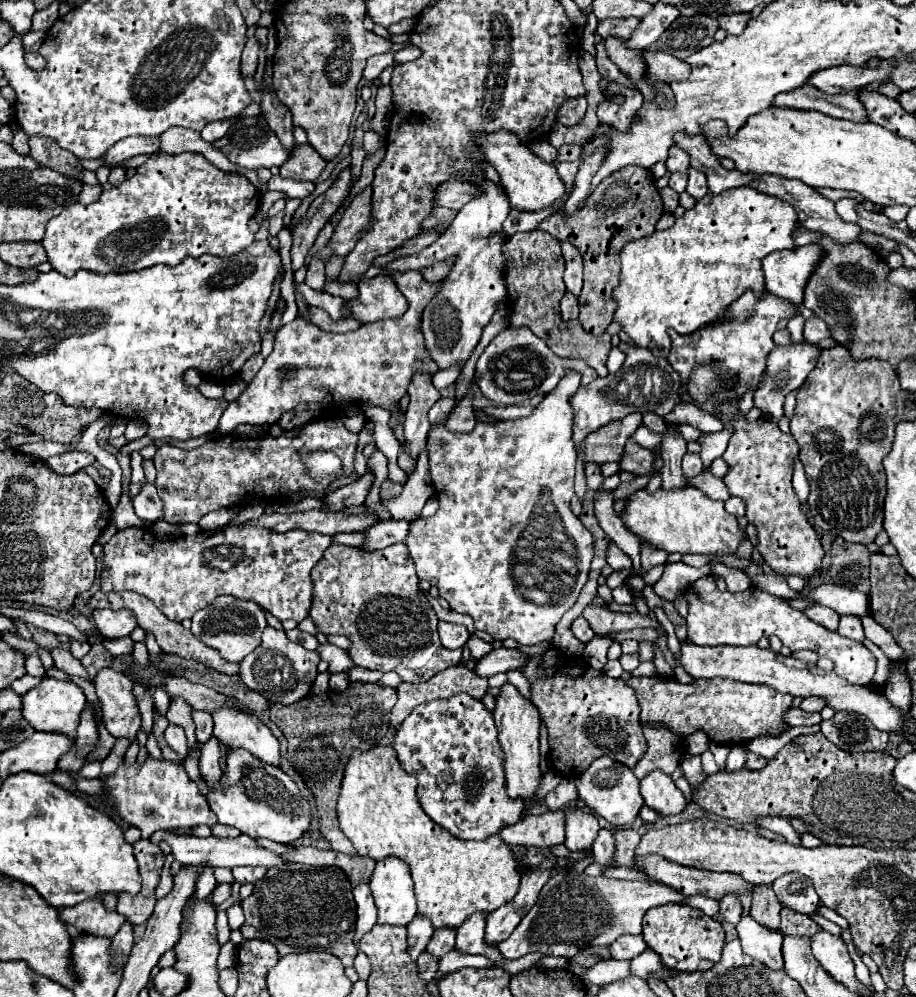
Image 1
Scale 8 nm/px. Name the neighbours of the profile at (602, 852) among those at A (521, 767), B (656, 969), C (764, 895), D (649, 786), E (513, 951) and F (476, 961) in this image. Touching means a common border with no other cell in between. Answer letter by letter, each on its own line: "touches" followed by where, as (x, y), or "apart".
A: apart
B: apart
C: apart
D: apart
E: touches (591, 875)
F: apart

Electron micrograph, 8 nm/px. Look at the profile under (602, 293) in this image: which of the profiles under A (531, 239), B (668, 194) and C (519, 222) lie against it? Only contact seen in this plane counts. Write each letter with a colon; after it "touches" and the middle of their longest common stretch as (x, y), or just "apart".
A: touches (550, 234)
B: touches (662, 201)
C: touches (546, 217)

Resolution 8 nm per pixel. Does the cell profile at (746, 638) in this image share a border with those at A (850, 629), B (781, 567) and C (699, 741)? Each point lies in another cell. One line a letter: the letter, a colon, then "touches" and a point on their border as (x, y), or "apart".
A: touches (848, 637)
B: apart
C: apart

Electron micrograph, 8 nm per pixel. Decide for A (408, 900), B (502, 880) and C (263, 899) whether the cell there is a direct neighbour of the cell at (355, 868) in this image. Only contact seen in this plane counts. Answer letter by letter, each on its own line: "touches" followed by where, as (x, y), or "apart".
A: touches (372, 871)
B: touches (367, 856)
C: touches (345, 873)

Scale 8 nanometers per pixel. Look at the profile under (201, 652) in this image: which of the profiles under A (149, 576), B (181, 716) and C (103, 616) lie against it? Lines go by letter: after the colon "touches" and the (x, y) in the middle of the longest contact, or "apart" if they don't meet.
A: touches (145, 597)
B: apart
C: touches (121, 608)

